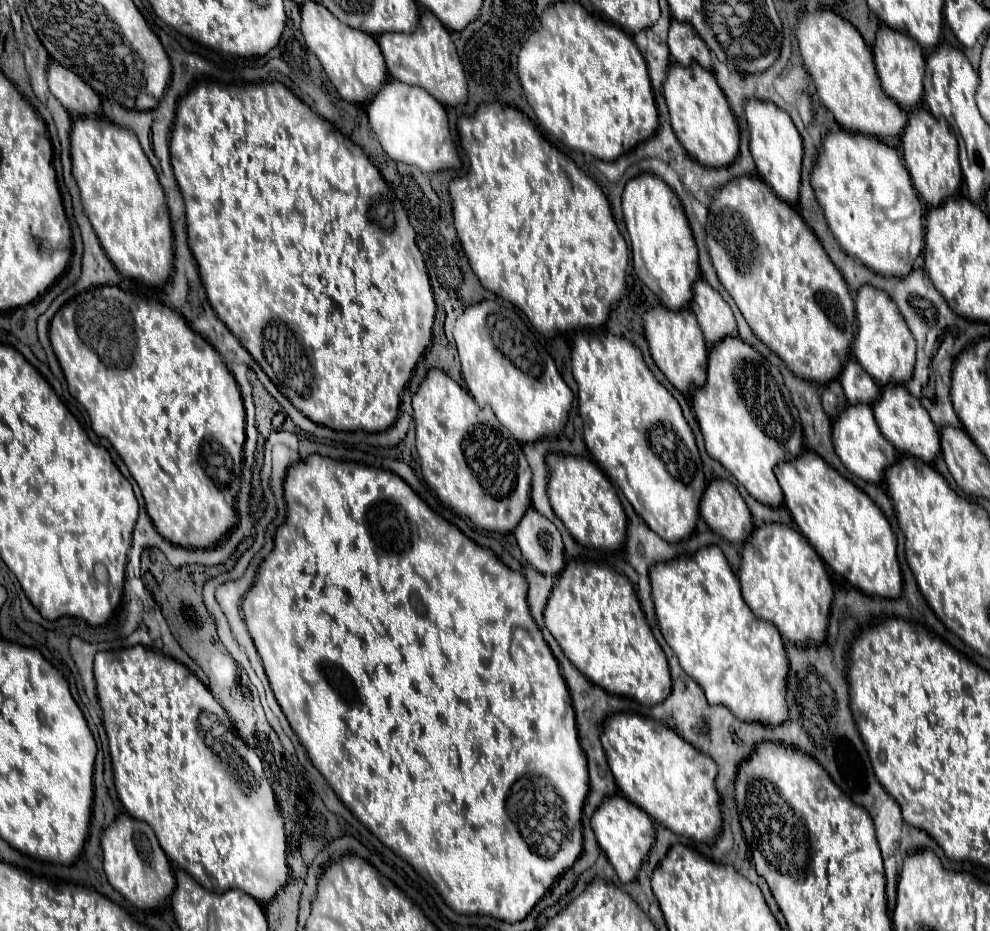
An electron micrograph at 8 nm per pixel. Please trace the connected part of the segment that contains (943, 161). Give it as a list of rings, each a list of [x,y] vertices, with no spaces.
[[[919,108],[909,116],[901,140],[905,166],[911,174],[913,186],[929,206],[939,206],[939,202],[957,194],[963,184],[963,174],[959,166],[959,144],[955,134],[951,134],[947,122],[937,120],[929,110]]]

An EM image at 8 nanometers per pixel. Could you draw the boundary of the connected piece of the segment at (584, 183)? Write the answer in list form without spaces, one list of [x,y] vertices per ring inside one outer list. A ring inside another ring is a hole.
[[[500,102],[482,104],[477,108],[475,114],[459,118],[457,130],[459,130],[461,148],[465,150],[465,154],[469,158],[469,172],[467,172],[467,176],[459,176],[459,178],[451,180],[449,194],[451,194],[451,200],[453,200],[457,236],[461,240],[463,252],[469,258],[469,264],[471,264],[475,276],[479,278],[481,286],[487,288],[489,292],[501,296],[503,300],[511,302],[519,310],[523,310],[525,316],[531,320],[531,324],[545,336],[553,336],[555,332],[603,326],[607,322],[607,318],[609,318],[611,304],[621,298],[621,292],[623,292],[623,286],[625,286],[625,270],[627,270],[629,250],[627,250],[627,242],[619,234],[619,228],[617,228],[617,224],[615,224],[615,220],[611,216],[609,202],[607,202],[605,194],[601,192],[601,188],[583,170],[579,170],[573,160],[569,160],[555,146],[552,146],[554,154],[550,156],[549,144],[537,132],[533,122],[523,112],[519,112],[519,110],[511,108],[511,106],[503,106]]]

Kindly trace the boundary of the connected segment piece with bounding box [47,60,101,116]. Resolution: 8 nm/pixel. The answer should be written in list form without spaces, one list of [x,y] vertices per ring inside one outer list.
[[[51,60],[47,68],[47,78],[51,94],[55,94],[55,98],[59,98],[59,102],[63,102],[63,106],[67,106],[73,116],[99,114],[101,98],[75,72]]]

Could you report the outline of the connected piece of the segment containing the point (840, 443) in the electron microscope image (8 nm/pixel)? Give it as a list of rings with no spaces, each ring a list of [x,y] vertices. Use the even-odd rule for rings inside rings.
[[[847,404],[839,412],[839,416],[833,420],[831,438],[833,438],[835,452],[841,458],[843,466],[851,474],[855,474],[867,482],[879,484],[883,480],[885,468],[897,460],[897,450],[883,438],[881,430],[877,428],[877,422],[873,418],[873,410],[867,404]]]

